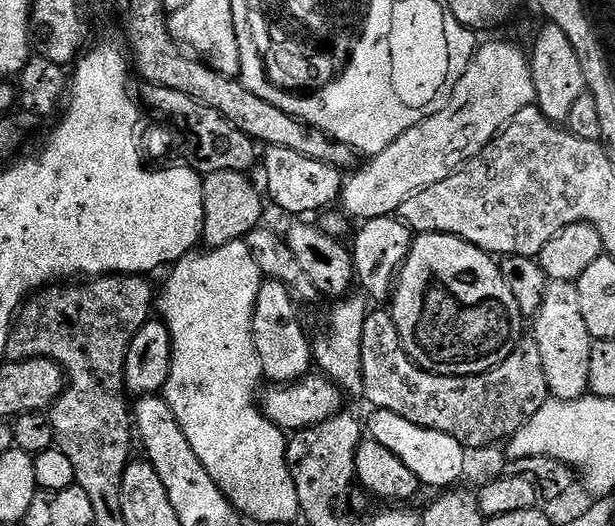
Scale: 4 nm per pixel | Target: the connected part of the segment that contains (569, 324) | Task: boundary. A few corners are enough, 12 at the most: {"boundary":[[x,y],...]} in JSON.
{"boundary":[[550,282],[536,318],[547,388],[589,393],[591,348],[579,292]]}

